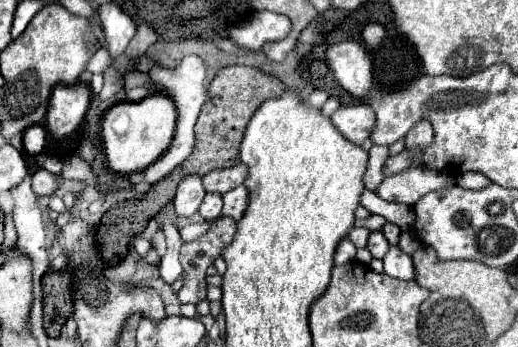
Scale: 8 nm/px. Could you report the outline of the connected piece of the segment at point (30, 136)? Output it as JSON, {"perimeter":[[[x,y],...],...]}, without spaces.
{"perimeter":[[[39,124],[29,127],[23,134],[24,149],[36,157],[36,163],[38,163],[40,169],[42,169],[42,165],[44,165],[44,155],[42,155],[42,153],[44,154],[46,137],[46,129]]]}

